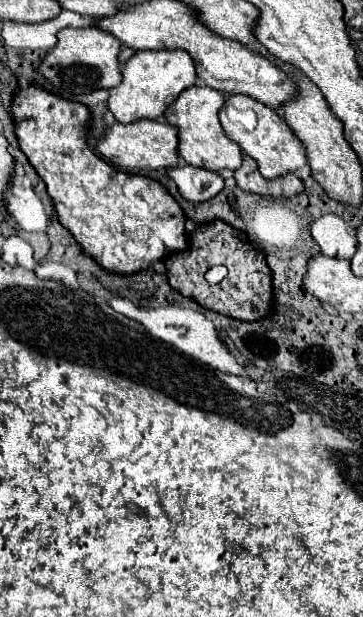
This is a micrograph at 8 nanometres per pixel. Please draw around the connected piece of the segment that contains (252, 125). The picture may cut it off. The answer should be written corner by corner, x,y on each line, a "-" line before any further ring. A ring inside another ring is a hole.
227,96
225,106
219,112
223,130
231,140
235,140
245,154
257,160
259,172
267,178
273,180
277,176
285,176
289,172
295,172
307,164
307,154
305,146
301,140
295,136
295,132
289,128
289,124
277,116
271,108
265,104
259,104
257,100
251,100
249,96

